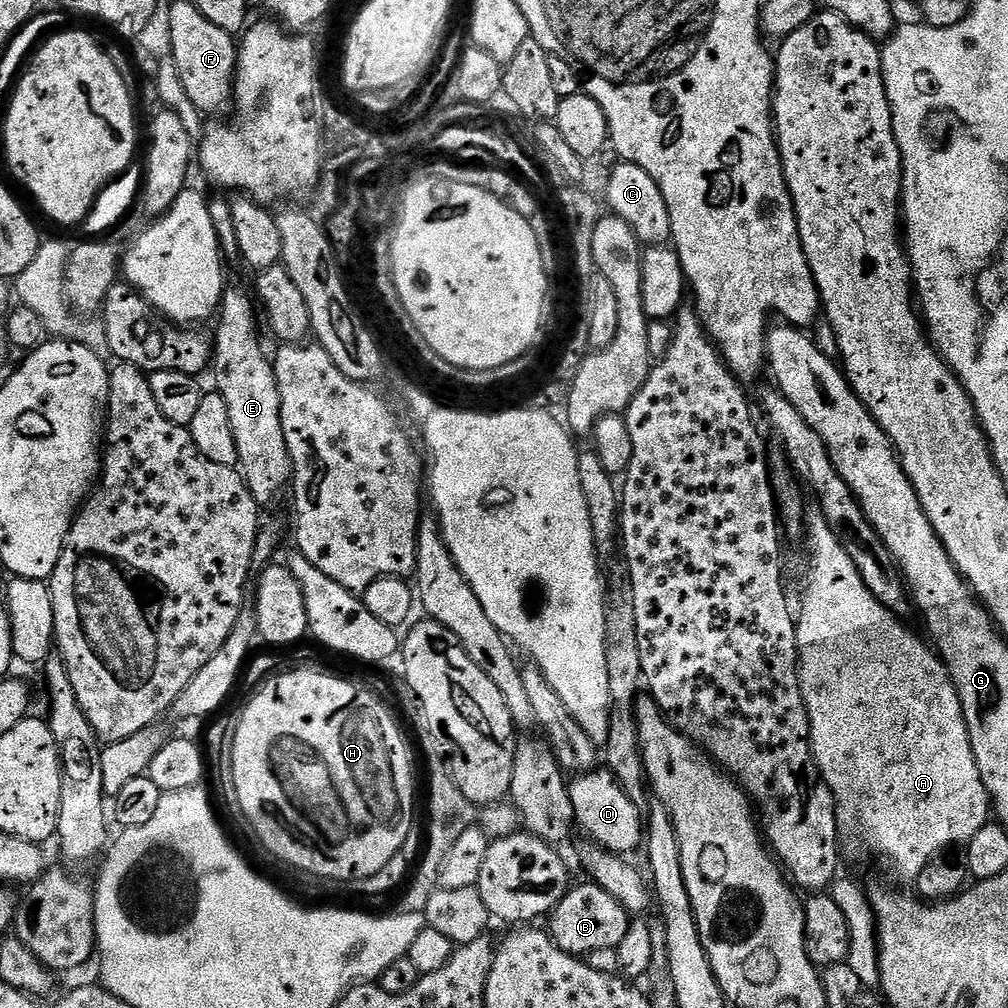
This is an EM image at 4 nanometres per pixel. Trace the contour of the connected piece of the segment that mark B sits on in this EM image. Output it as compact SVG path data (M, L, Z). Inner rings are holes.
M584 882L581 888L573 887L550 913L550 935L552 941L571 956L587 957L594 950L615 948L626 936L630 923L630 914L606 890L596 884Z

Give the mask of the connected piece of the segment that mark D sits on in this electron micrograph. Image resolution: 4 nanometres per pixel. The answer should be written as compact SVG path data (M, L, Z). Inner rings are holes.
M593 770L577 775L576 781L568 784L570 802L574 806L576 824L584 827L584 832L593 844L601 844L606 850L629 854L641 847L646 836L646 824L641 809L623 792L622 786L608 770Z

